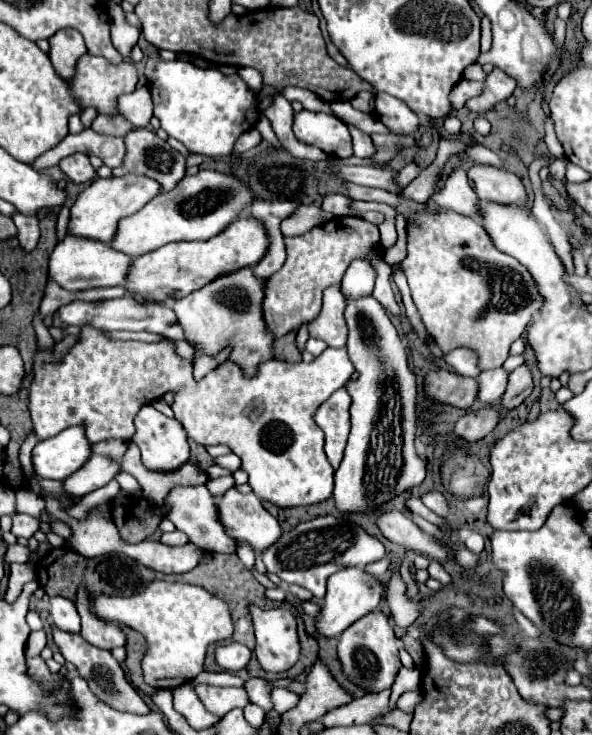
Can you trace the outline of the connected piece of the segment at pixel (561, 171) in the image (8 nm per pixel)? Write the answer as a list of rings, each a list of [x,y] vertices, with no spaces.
[[[555,159],[549,166],[549,172],[553,179],[565,179],[566,161],[564,159]]]

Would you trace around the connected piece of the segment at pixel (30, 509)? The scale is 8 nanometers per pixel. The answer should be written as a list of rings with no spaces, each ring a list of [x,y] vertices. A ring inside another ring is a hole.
[[[22,488],[16,491],[16,512],[25,513],[36,518],[40,518],[45,509],[45,501],[42,497],[30,492],[24,492]]]

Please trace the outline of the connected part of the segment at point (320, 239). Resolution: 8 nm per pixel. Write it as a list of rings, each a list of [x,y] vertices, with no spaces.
[[[334,217],[332,221],[314,227],[312,231],[298,235],[298,237],[286,237],[286,253],[288,259],[284,267],[268,279],[268,287],[264,287],[264,321],[268,323],[268,329],[272,331],[274,339],[280,339],[282,335],[296,331],[300,325],[310,323],[318,317],[322,309],[322,291],[330,285],[338,285],[342,275],[346,273],[348,265],[364,257],[372,263],[376,269],[376,295],[378,303],[386,311],[396,311],[394,293],[390,287],[390,265],[380,257],[380,233],[378,225],[372,225],[360,217]]]

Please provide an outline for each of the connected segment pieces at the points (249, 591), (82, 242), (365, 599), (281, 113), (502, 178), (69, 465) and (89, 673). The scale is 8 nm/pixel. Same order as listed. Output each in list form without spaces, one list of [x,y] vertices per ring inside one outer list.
[[[206,553],[206,557],[200,561],[200,567],[188,571],[188,573],[180,573],[180,575],[166,575],[166,581],[182,581],[182,583],[190,583],[190,585],[200,585],[206,591],[220,591],[220,599],[232,609],[232,617],[234,617],[234,641],[244,643],[250,651],[252,651],[252,659],[250,663],[238,671],[238,675],[246,681],[248,677],[268,677],[268,673],[262,671],[258,659],[254,657],[254,637],[252,637],[252,617],[248,615],[248,603],[256,603],[262,609],[268,607],[278,607],[276,601],[270,601],[264,595],[264,587],[252,577],[252,573],[242,565],[242,561],[236,555],[220,555],[220,553]]]
[[[66,235],[66,239],[58,243],[50,255],[48,277],[68,291],[114,287],[124,285],[124,275],[128,275],[128,263],[132,263],[132,257],[112,249],[108,243],[96,243],[96,239],[76,239],[76,235]]]
[[[348,567],[338,573],[334,573],[328,579],[328,591],[322,603],[320,617],[316,617],[316,627],[318,633],[324,637],[340,637],[344,629],[348,629],[356,619],[364,617],[366,613],[374,611],[380,607],[384,599],[384,585],[378,577],[372,577],[360,567]]]
[[[276,95],[272,99],[272,105],[268,109],[264,109],[264,117],[268,117],[276,137],[280,139],[284,149],[290,151],[294,157],[302,157],[302,159],[310,159],[310,161],[326,161],[328,159],[328,155],[324,151],[320,151],[318,147],[300,143],[294,137],[294,131],[292,131],[294,111],[292,111],[290,101],[286,101],[282,95]]]
[[[474,165],[468,169],[468,179],[472,189],[482,201],[524,207],[528,199],[522,181],[506,169],[498,169],[490,165]]]
[[[84,425],[68,427],[62,433],[58,433],[56,437],[40,441],[34,447],[34,453],[32,453],[36,473],[46,477],[46,479],[66,479],[66,477],[70,477],[74,471],[78,471],[88,461],[88,457],[92,457],[92,443],[88,441],[88,437],[84,433]]]
[[[52,627],[52,635],[54,635],[54,641],[56,641],[60,653],[64,655],[64,659],[68,663],[76,665],[80,677],[84,677],[88,681],[88,685],[96,697],[100,697],[104,703],[108,703],[110,707],[114,707],[118,711],[128,711],[128,713],[138,713],[138,715],[144,715],[150,711],[148,705],[138,695],[138,691],[126,681],[122,665],[112,657],[110,651],[90,645],[80,633],[66,633],[66,631],[60,631],[58,627]]]

